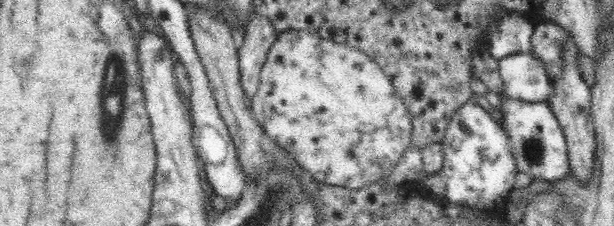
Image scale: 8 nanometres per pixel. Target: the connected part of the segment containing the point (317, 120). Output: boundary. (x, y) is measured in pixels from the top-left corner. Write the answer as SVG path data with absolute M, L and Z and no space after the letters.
M288 29L277 32L276 41L272 43L272 47L270 47L267 53L266 61L261 67L259 86L254 94L254 99L252 99L252 107L250 109L265 133L277 143L278 147L293 153L295 160L318 183L346 187L352 190L360 189L362 186L387 178L392 169L398 165L398 161L402 159L402 156L406 153L412 142L413 125L411 115L407 112L405 104L394 89L390 78L384 73L384 70L356 46L350 47L346 44L339 44L332 38L320 39L308 30Z

